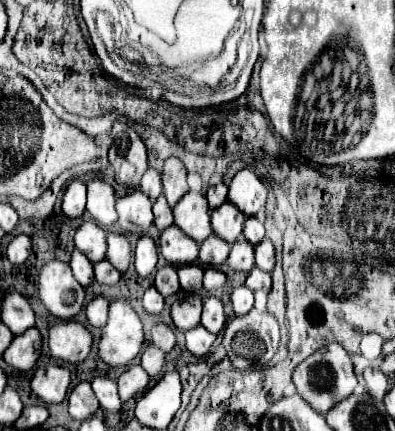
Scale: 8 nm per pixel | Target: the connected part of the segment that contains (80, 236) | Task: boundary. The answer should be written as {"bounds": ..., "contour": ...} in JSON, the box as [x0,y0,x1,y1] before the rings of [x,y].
{"bounds":[75,220,107,264],"contour":[[[87,220],[83,222],[77,232],[75,232],[75,248],[81,250],[89,262],[97,264],[105,258],[105,250],[107,250],[107,244],[105,244],[105,230],[93,222],[93,220]]]}

